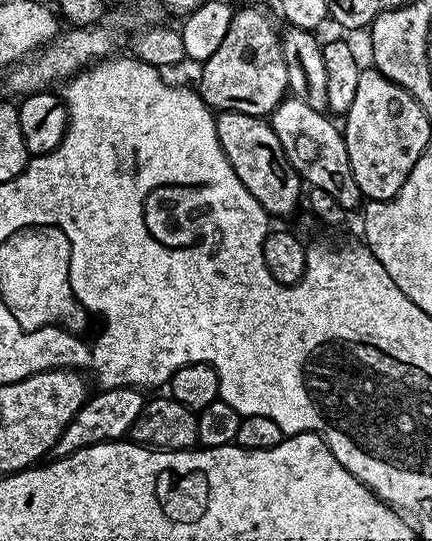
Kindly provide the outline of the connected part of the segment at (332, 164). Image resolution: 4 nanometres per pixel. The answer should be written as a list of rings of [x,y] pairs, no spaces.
[[[291,96],[279,102],[270,115],[274,136],[278,136],[282,152],[286,152],[301,179],[311,188],[330,193],[347,212],[355,211],[361,205],[362,195],[350,168],[350,156],[346,152],[341,127],[337,123],[335,126],[331,120],[327,113],[310,108],[310,104]]]

